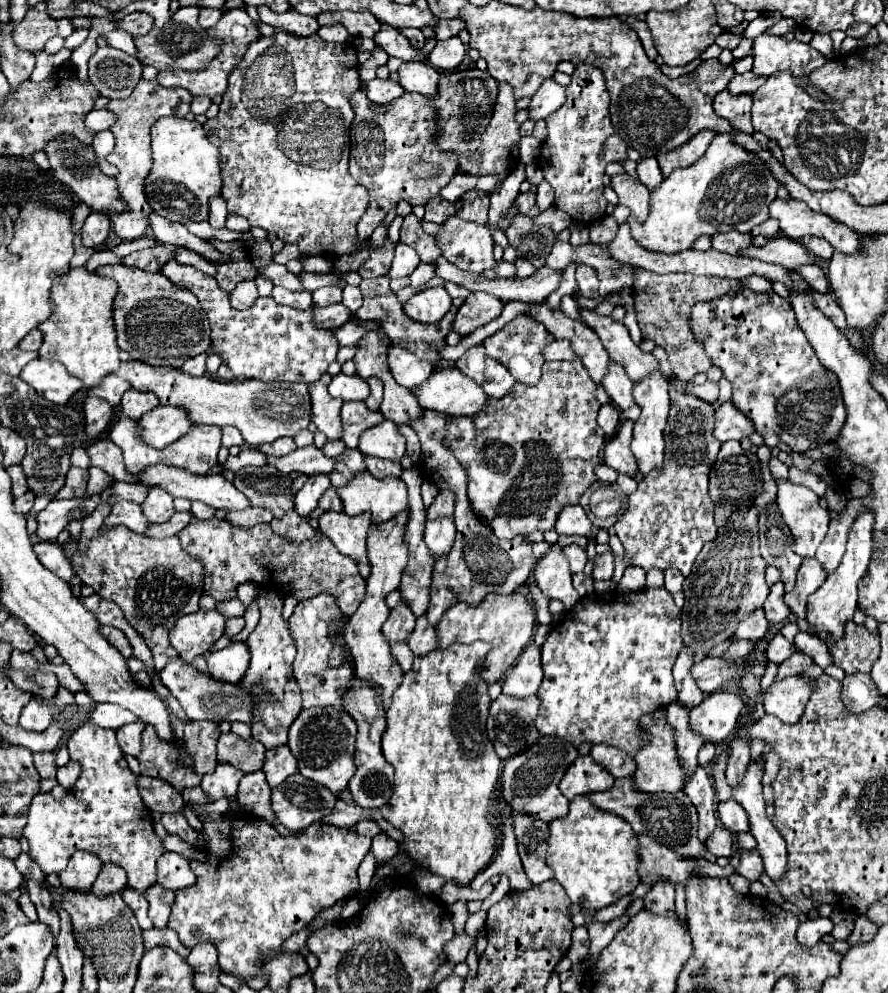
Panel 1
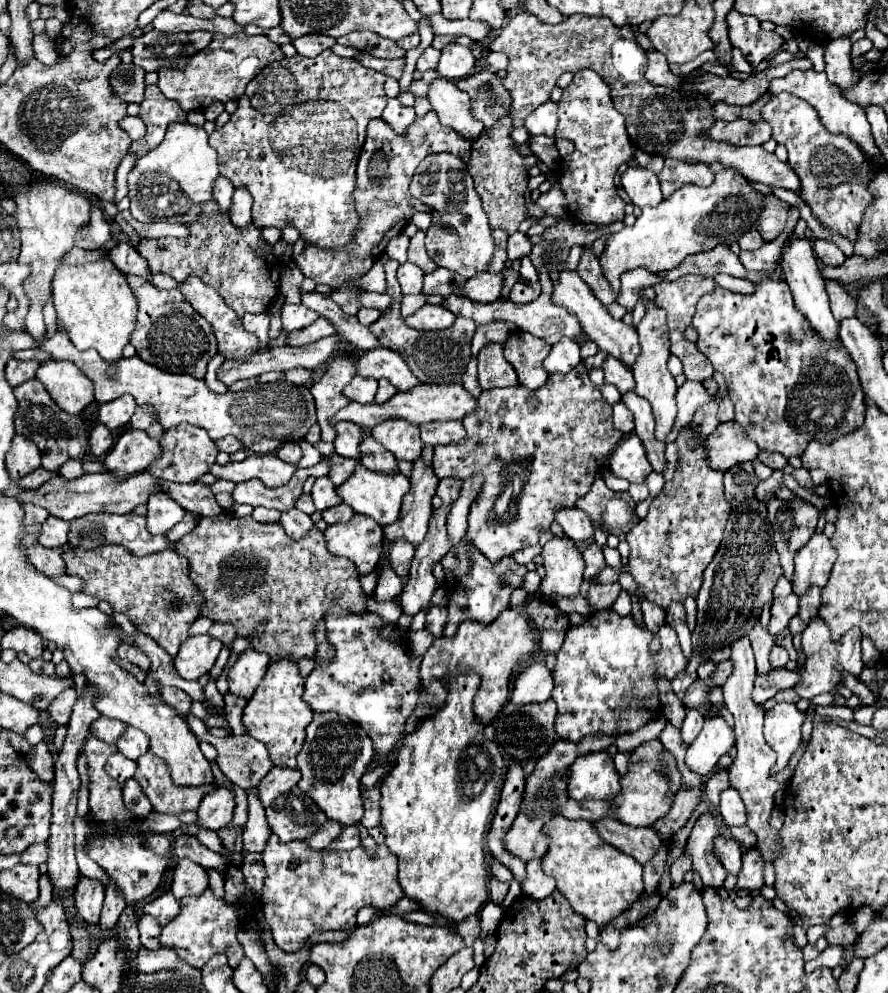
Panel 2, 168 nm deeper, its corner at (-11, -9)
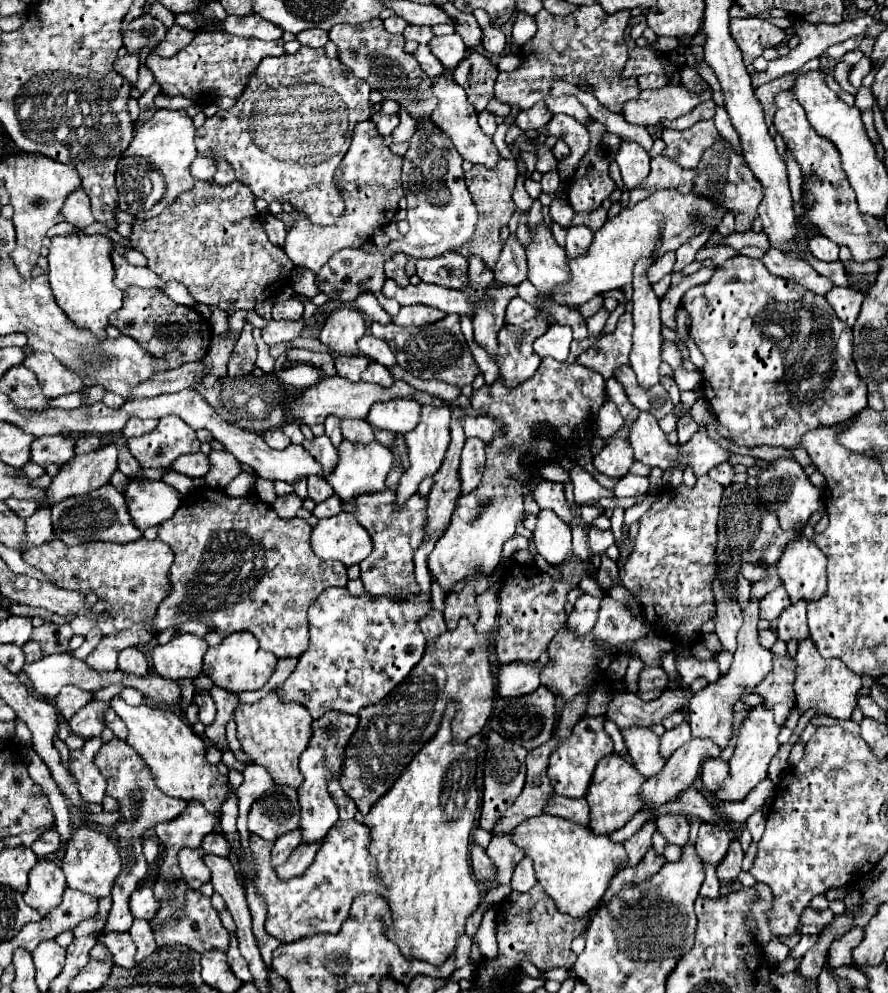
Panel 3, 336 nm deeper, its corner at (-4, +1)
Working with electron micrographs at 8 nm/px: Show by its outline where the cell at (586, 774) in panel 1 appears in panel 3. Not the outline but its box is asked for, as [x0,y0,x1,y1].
[547,716,613,798]

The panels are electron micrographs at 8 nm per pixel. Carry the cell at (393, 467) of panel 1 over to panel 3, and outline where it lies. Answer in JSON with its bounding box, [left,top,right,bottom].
[341,420,375,444]

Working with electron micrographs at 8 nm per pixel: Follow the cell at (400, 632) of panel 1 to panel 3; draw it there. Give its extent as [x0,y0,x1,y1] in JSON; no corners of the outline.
[427,408,465,534]

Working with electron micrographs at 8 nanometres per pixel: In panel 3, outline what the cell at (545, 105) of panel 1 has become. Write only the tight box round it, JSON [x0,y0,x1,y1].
[515,102,553,130]

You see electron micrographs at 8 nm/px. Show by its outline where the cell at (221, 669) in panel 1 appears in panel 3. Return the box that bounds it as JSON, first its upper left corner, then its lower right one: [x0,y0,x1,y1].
[203,632,277,694]

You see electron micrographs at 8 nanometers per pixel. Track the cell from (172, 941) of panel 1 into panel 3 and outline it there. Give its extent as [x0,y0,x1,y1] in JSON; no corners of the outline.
[97,932,137,968]

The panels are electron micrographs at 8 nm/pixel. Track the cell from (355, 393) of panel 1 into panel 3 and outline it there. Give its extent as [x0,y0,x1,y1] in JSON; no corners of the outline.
[335,356,369,382]

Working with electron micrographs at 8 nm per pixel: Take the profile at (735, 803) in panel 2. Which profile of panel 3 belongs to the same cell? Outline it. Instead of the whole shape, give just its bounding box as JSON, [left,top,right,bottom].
[701,758,729,792]

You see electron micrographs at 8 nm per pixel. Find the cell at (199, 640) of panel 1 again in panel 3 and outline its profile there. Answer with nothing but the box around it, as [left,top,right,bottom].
[151,634,207,680]

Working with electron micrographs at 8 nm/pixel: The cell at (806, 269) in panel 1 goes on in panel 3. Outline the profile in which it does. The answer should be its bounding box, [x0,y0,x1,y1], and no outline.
[827,286,865,326]

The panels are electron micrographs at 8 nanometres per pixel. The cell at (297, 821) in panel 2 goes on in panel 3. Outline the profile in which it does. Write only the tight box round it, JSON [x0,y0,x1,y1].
[247,786,299,840]

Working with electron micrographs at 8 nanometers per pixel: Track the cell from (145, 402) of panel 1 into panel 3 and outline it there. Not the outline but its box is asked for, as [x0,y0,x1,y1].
[123,418,157,436]

